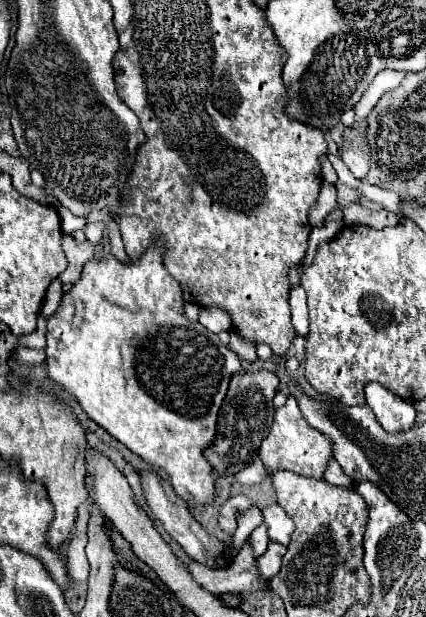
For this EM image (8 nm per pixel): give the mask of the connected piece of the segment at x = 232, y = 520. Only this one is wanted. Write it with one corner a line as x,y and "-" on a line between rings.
234,495
234,497
230,497
230,499
222,505
222,509
220,509
220,519
218,519
218,523
220,523
221,529
232,535
235,532
238,515
240,515
242,511
246,511
248,507
252,507
252,505
254,505
254,501
252,501
248,495

